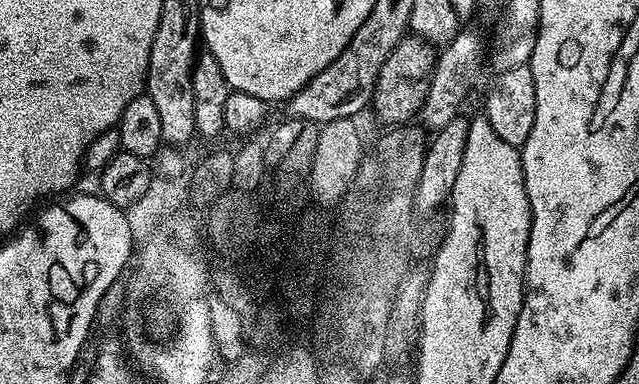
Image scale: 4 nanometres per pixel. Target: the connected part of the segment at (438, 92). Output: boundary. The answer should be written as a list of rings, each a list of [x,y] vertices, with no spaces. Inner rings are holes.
[[[467,26],[462,29],[460,34],[456,34],[456,38],[452,38],[449,44],[445,45],[437,53],[434,62],[434,73],[430,75],[430,85],[428,86],[428,94],[422,103],[422,111],[420,113],[420,120],[427,129],[437,130],[442,128],[448,122],[452,122],[452,118],[456,118],[462,111],[462,103],[466,100],[466,95],[474,88],[474,83],[478,80],[478,75],[482,72],[482,64],[484,68],[484,61],[488,56],[488,40],[487,37],[482,37],[480,33],[474,29],[474,26]]]

